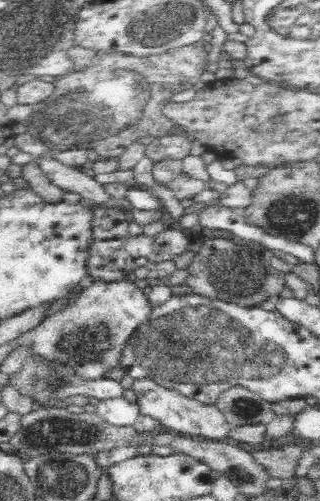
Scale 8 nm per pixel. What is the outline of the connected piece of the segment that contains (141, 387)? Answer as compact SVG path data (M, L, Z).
M147 378L134 380L131 388L135 393L135 402L140 414L153 417L175 434L185 432L185 434L197 436L200 440L222 441L232 429L223 413L215 405L204 405L196 400L190 400L182 394L162 388L155 381Z

